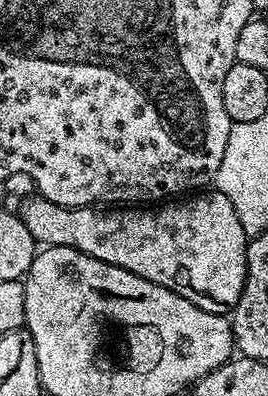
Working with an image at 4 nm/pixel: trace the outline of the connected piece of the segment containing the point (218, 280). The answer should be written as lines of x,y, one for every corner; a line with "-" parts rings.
205,190
160,206
121,206
116,210
102,210
97,206
68,208
51,202
46,196
32,195
22,202
19,217
38,245
78,248
83,254
91,254
91,258
99,258
99,262
131,270
131,274
139,274
139,278
147,278
147,282
155,282
208,312
228,313
243,294
247,237
243,222
239,222
239,214
235,214
235,206
231,206
227,194

